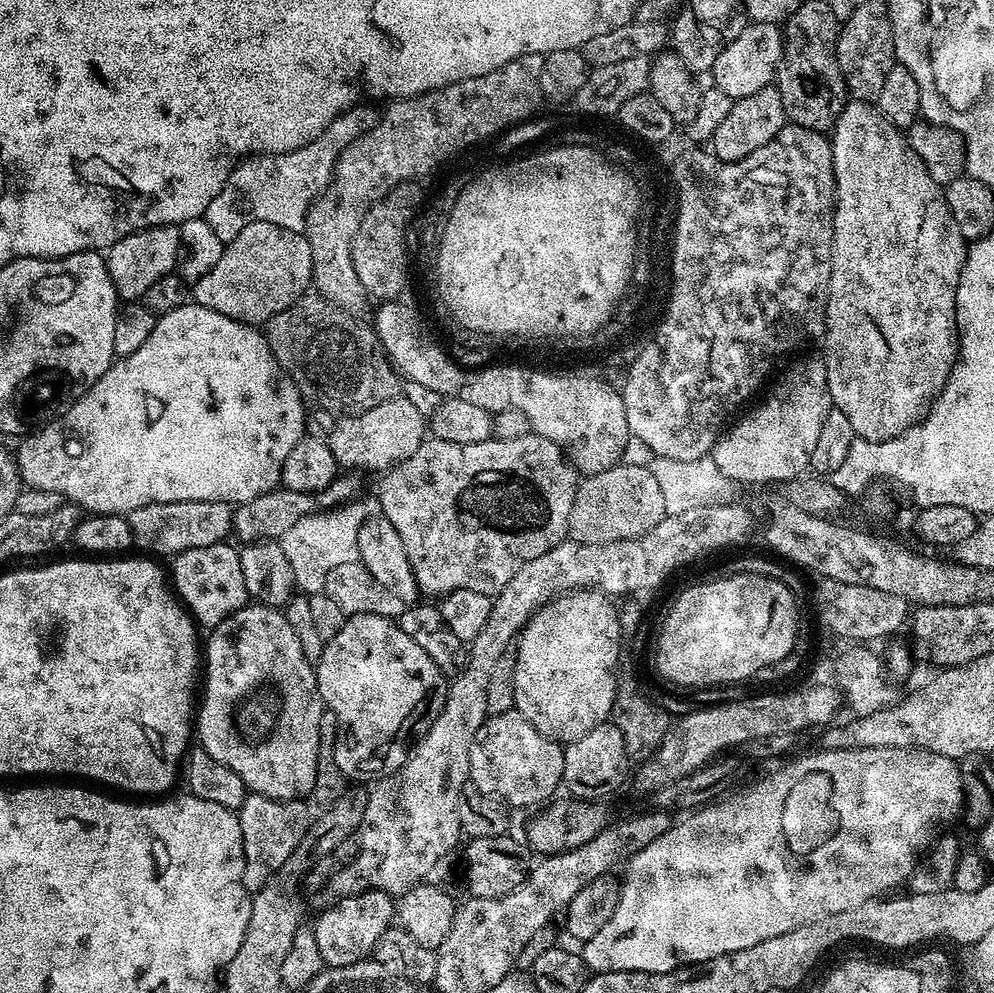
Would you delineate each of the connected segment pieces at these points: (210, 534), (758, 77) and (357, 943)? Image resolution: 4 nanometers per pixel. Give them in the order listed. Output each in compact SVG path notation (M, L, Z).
M187 500L186 502L162 502L161 504L142 506L138 510L127 513L126 519L132 535L133 545L144 551L141 553L151 554L156 558L161 558L160 556L175 558L180 552L194 550L198 546L221 543L225 539L224 528L226 532L226 521L229 516L230 508L227 504L211 504L205 500Z
M750 22L742 34L738 34L738 38L727 41L717 52L720 53L712 64L711 83L722 90L722 94L731 96L733 100L741 100L773 83L780 61L784 58L784 33L775 24Z
M363 892L357 896L342 898L337 904L329 904L321 912L324 913L317 918L316 924L314 923L314 931L318 938L318 951L322 953L322 958L328 968L341 968L371 957L372 948L376 945L378 938L393 923L394 900L384 892Z

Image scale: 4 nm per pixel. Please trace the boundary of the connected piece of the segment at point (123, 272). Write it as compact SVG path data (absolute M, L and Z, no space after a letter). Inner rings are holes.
M163 224L153 228L143 228L134 234L130 234L121 240L115 240L106 250L106 263L110 282L114 286L117 297L124 302L139 301L158 282L158 278L166 278L177 271L178 261L180 259L180 229L174 224Z

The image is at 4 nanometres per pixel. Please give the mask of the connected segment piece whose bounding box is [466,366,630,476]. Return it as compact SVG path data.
M498 366L481 367L471 377L466 388L466 399L474 402L474 406L482 406L489 410L517 408L524 414L531 424L531 431L537 436L545 436L550 442L557 445L566 457L567 463L577 473L584 476L593 476L602 470L612 468L621 463L624 447L630 441L628 423L626 422L626 406L624 397L601 379L592 384L592 380L556 380L556 376L532 376L517 366L510 368L496 368Z

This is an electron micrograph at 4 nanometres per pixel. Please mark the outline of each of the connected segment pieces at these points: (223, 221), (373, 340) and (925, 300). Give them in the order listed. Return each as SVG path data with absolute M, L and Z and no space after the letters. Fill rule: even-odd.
M363 106L350 108L306 147L281 156L261 156L241 163L230 174L226 186L222 186L218 198L210 202L210 206L204 211L203 220L225 242L238 238L238 234L242 234L242 230L250 226L250 222L274 222L274 226L303 232L308 205L321 191L322 182L329 179L336 165L336 157L344 151L346 145L374 127L377 119L377 109Z
M305 294L286 310L268 319L266 335L279 369L300 391L305 405L313 404L333 417L357 416L390 398L402 388L402 380L375 331L359 324L355 315L337 308L319 294Z
M855 98L849 99L844 105L842 114L836 119L836 127L831 129L830 139L834 174L836 175L836 213L834 214L834 238L832 239L830 290L822 337L822 345L824 344L822 359L826 366L828 399L835 411L846 416L846 422L850 422L853 433L859 439L865 442L896 440L909 429L915 428L927 416L957 362L956 287L964 269L964 259L968 256L969 245L950 214L950 206L944 197L944 188L936 181L936 177L932 175L926 162L918 158L907 135L901 129L895 128L880 113L875 103Z

